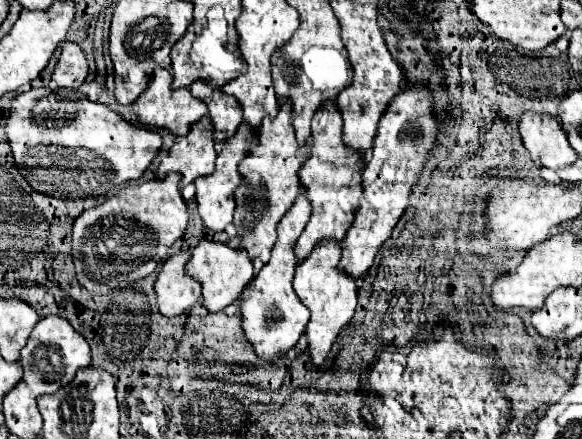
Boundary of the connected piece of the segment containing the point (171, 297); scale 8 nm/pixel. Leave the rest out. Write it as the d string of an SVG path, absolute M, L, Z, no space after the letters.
M177 252L173 254L159 270L155 280L155 294L157 294L157 308L161 316L173 318L181 316L191 308L195 302L201 300L199 284L185 274L185 264L189 254Z

